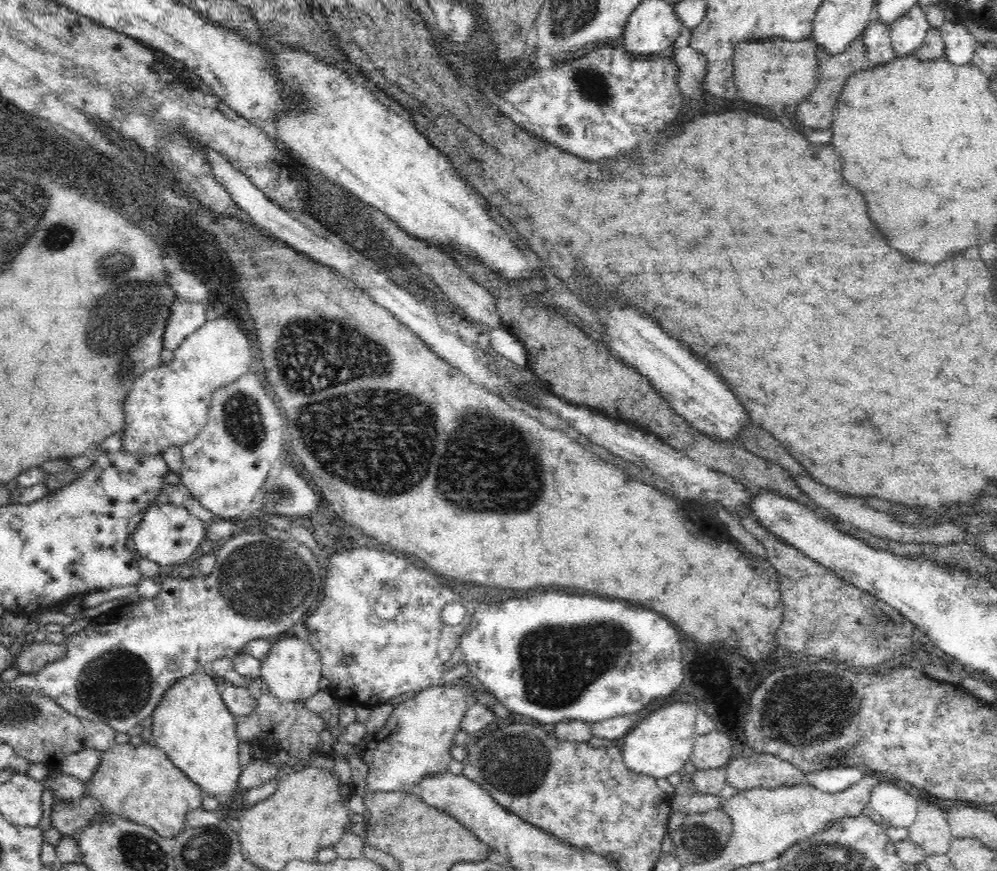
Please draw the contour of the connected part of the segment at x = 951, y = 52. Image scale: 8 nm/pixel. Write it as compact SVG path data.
M951 14L943 22L939 32L945 42L945 57L950 64L962 66L971 62L979 42L966 25L958 22Z

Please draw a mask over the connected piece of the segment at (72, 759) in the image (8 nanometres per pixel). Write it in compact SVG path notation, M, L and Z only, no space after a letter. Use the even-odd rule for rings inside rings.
M82 748L80 751L66 755L60 762L59 768L64 775L70 775L82 782L89 781L100 764L102 750Z

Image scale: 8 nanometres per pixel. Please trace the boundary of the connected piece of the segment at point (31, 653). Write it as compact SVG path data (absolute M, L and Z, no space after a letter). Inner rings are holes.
M44 642L42 644L28 643L13 662L20 673L37 673L52 661L63 660L67 654L65 643L52 644Z

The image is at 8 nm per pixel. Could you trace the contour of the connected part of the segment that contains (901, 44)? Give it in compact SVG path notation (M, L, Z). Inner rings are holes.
M919 4L910 8L902 18L892 22L889 31L896 56L912 55L922 46L930 27L926 19L926 10Z

